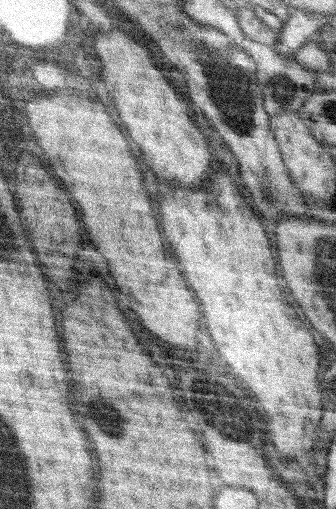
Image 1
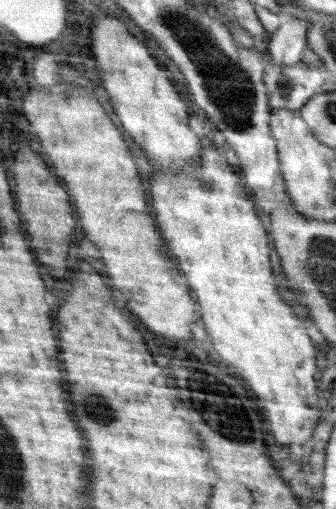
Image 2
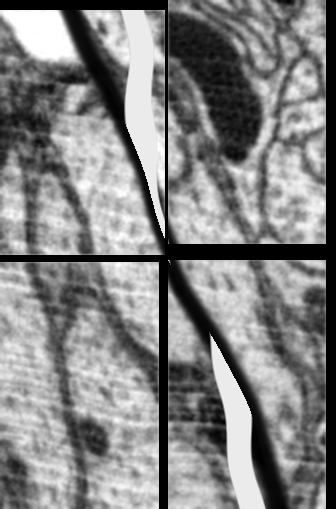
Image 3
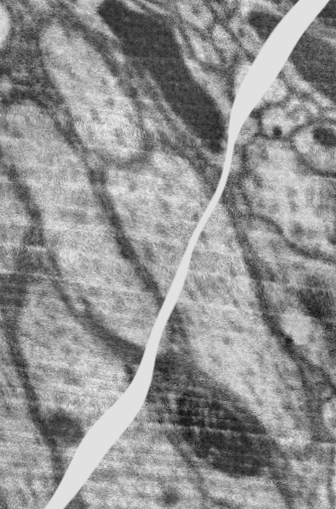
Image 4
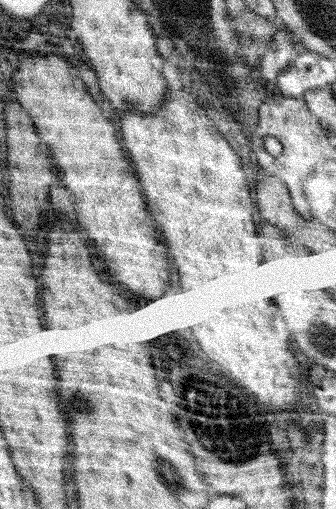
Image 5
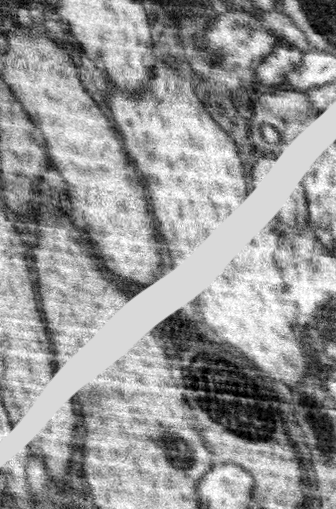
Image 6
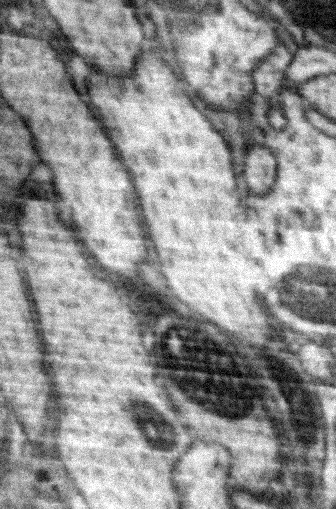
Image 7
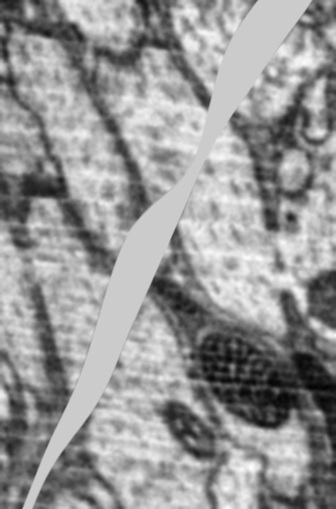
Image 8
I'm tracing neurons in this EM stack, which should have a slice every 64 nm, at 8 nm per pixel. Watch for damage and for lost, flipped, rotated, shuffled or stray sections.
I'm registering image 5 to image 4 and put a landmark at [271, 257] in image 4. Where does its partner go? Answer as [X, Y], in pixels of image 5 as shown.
[278, 219]

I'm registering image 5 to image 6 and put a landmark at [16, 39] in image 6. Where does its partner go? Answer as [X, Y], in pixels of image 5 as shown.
[26, 56]

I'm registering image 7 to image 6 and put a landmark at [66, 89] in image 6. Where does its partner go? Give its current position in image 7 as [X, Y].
[59, 93]

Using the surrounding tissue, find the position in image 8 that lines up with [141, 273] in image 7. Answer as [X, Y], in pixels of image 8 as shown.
[180, 284]

